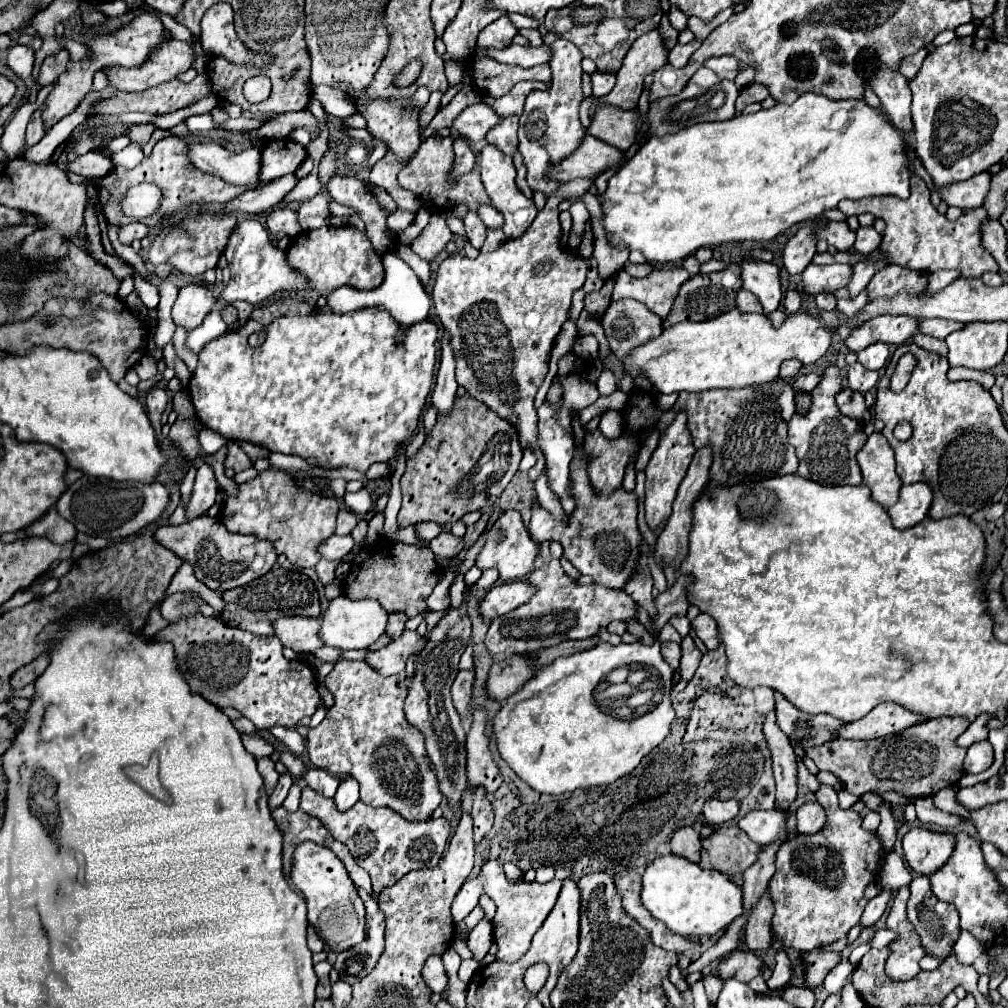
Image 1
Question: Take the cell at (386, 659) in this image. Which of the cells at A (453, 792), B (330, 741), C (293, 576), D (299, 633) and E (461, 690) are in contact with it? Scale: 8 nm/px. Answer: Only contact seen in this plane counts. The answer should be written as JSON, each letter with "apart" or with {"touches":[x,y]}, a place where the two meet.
{"A":{"touches":[422,649]},"B":{"touches":[379,672]},"C":"apart","D":"apart","E":"apart"}

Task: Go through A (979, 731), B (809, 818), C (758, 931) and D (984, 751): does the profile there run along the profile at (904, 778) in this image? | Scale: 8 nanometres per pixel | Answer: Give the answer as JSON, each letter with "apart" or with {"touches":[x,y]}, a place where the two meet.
{"A":{"touches":[960,735]},"B":"apart","C":"apart","D":{"touches":[963,761]}}

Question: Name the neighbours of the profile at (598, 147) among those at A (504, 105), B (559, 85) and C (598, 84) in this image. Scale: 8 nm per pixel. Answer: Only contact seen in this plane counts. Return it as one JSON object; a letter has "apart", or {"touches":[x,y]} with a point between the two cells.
{"A":"apart","B":{"touches":[560,161]},"C":"apart"}

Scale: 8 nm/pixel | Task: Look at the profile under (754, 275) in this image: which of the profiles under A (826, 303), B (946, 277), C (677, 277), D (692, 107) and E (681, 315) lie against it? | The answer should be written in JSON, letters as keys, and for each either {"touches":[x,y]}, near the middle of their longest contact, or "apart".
{"A":"apart","B":"apart","C":"apart","D":"apart","E":{"touches":[741,276]}}

